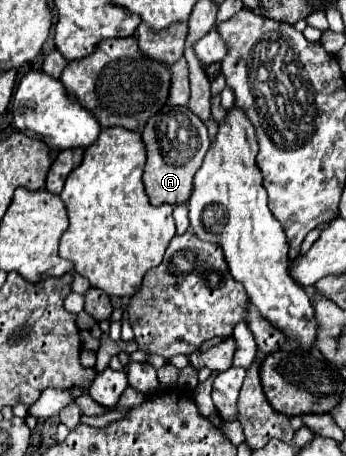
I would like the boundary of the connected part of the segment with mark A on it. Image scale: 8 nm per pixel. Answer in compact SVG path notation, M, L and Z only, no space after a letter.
M174 107L174 113L158 113L150 117L146 129L142 131L146 143L146 167L144 167L144 187L152 205L180 205L190 199L194 187L194 173L202 165L204 153L210 147L206 125L188 107Z

